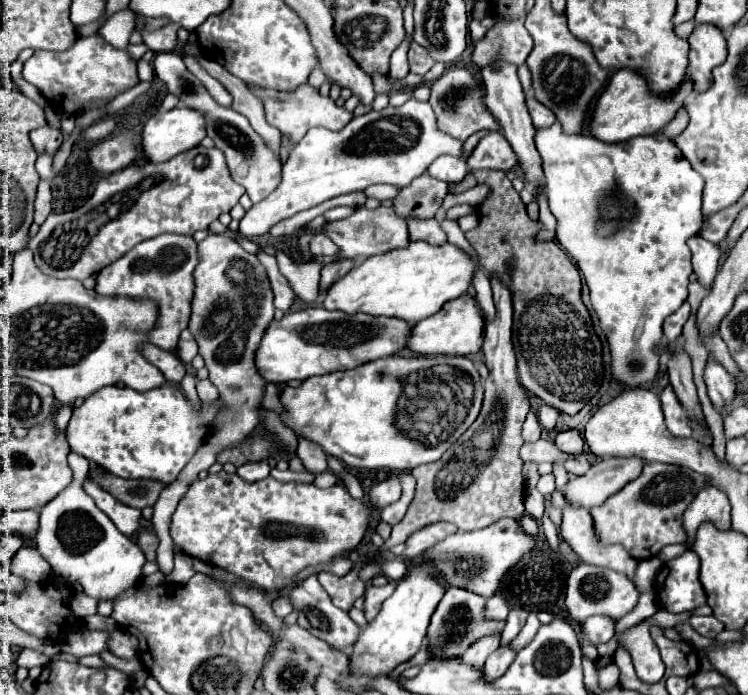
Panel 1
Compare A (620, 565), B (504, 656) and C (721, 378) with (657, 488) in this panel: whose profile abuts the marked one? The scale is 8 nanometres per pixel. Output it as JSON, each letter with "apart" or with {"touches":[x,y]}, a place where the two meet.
{"A":{"touches":[611,544]},"B":"apart","C":"apart"}

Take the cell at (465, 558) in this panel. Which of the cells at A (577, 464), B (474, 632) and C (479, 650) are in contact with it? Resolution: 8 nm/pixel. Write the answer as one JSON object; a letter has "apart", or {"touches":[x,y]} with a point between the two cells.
{"A":"apart","B":{"touches":[468,590]},"C":"apart"}

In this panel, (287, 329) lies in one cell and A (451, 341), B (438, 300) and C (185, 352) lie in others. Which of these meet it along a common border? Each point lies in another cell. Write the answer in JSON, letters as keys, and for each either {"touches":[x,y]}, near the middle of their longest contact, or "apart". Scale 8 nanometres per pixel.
{"A":{"touches":[409,337]},"B":{"touches":[367,313]},"C":"apart"}

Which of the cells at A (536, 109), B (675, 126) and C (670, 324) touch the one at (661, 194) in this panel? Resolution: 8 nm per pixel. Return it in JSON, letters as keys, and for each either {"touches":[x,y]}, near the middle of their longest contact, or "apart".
{"A":{"touches":[547,127]},"B":{"touches":[666,135]},"C":{"touches":[665,319]}}

